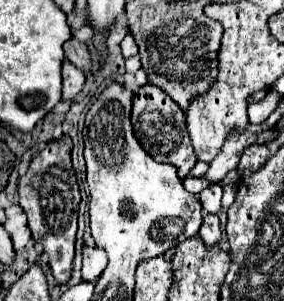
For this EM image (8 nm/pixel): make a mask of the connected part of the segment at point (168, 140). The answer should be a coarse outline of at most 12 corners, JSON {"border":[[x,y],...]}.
{"border":[[163,90],[135,94],[133,130],[145,152],[183,180],[197,156],[185,112]]}

